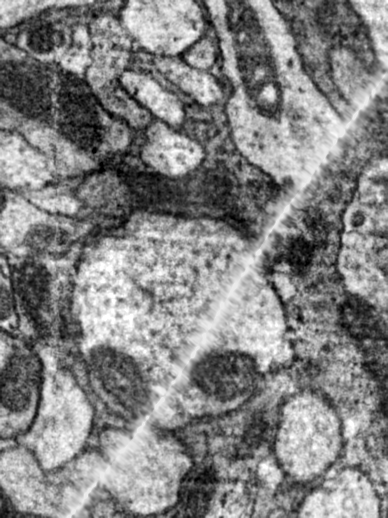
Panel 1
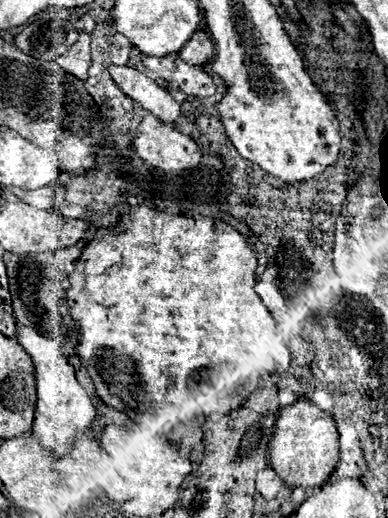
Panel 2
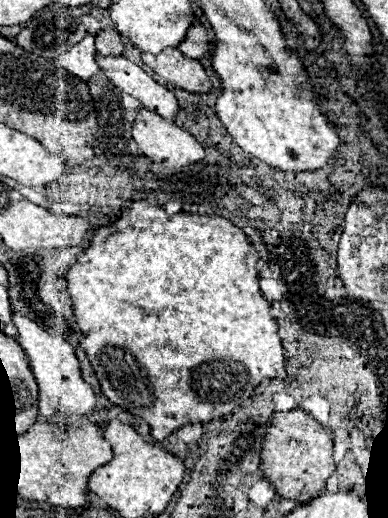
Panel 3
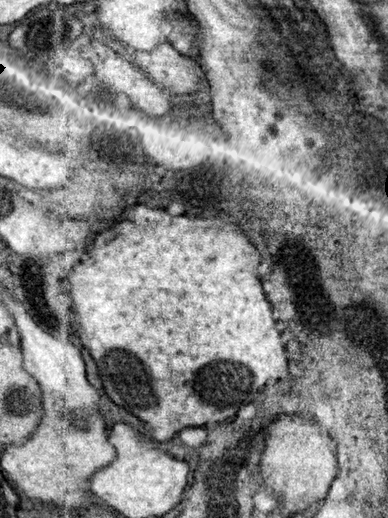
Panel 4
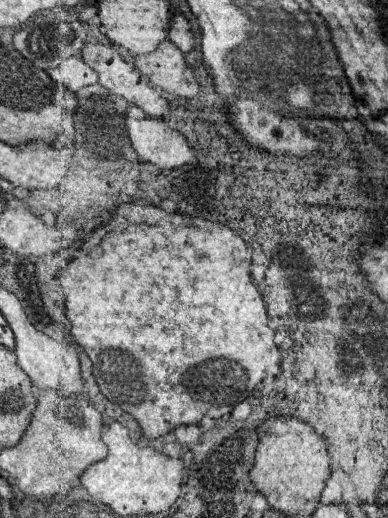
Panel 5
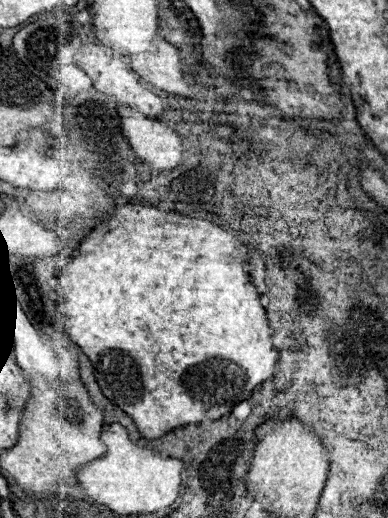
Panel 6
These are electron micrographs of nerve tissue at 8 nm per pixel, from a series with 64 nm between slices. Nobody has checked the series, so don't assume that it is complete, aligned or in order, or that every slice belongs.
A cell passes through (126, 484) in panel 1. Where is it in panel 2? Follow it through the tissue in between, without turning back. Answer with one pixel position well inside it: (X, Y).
(146, 479)

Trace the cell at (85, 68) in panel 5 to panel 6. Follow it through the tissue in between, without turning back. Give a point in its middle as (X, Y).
(68, 82)

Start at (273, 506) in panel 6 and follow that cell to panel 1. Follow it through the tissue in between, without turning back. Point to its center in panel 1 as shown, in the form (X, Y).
(308, 440)

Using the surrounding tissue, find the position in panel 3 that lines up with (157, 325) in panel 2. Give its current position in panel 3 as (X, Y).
(161, 321)

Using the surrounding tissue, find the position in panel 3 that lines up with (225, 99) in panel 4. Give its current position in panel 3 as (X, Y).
(230, 101)

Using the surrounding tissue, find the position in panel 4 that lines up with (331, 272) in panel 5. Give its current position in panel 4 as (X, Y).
(336, 274)

